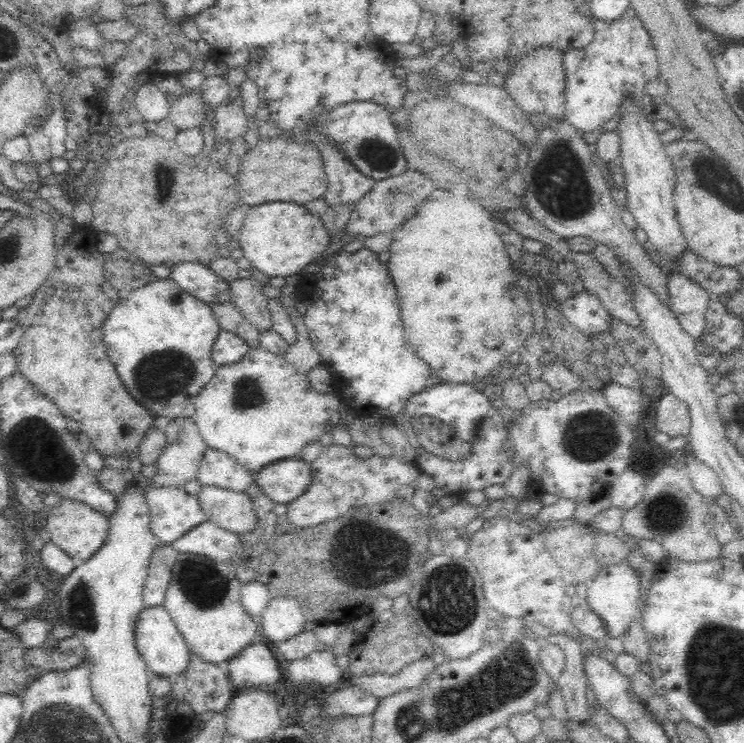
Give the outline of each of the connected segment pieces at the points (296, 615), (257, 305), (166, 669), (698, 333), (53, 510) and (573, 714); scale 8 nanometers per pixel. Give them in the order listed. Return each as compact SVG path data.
M271 597L258 620L262 639L270 640L270 645L282 644L285 640L304 631L306 619L303 611L303 606L293 597Z
M253 278L237 279L229 282L231 303L259 331L272 328L268 298L262 294L261 286Z
M163 605L145 607L139 612L135 626L135 645L141 657L147 662L148 672L153 676L174 678L187 669L190 651L184 637Z
M676 272L669 274L667 287L667 305L676 315L682 330L693 339L700 340L705 329L705 314L709 302L707 290Z
M56 499L52 500L48 517L43 521L42 527L49 532L51 541L74 560L76 567L80 567L105 543L108 536L108 523L108 517L87 504L76 500Z
M562 632L550 634L545 641L558 645L564 651L564 670L556 681L556 686L564 697L569 718L583 725L590 721L591 714L586 701L586 685L589 682L584 670L581 646L570 635Z

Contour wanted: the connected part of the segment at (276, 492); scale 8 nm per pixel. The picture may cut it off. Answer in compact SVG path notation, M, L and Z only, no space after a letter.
M295 457L269 463L253 474L262 494L274 503L285 505L296 500L310 486L310 464Z

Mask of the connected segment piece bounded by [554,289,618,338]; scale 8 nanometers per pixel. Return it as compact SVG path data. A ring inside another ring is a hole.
M585 289L560 303L555 301L554 305L578 332L591 338L599 332L609 331L613 322L618 321L606 310L597 296Z

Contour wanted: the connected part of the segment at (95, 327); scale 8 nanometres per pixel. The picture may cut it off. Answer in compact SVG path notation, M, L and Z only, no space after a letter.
M72 242L62 246L57 250L55 256L55 265L51 270L44 284L39 286L39 289L31 297L31 303L26 307L21 308L18 314L14 317L23 326L23 335L21 336L19 345L13 350L13 355L17 359L17 370L28 382L31 382L39 393L48 397L62 411L66 418L72 418L79 423L79 429L84 432L90 439L91 450L98 452L101 456L110 456L114 458L125 458L128 456L139 456L139 444L143 441L146 432L154 427L157 419L147 408L144 408L133 396L130 396L118 374L114 372L114 364L110 364L108 354L106 354L106 344L102 342L102 327L103 322L108 318L112 309L121 301L118 291L109 283L109 280L104 276L102 268L102 254L94 248L94 252L88 252L88 248L84 248L82 244L78 244L76 248L72 248Z

